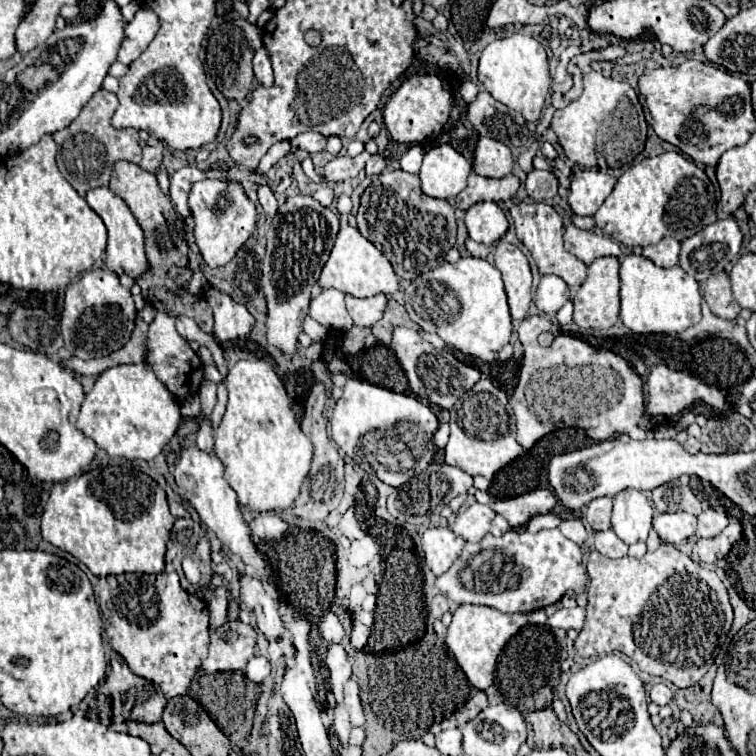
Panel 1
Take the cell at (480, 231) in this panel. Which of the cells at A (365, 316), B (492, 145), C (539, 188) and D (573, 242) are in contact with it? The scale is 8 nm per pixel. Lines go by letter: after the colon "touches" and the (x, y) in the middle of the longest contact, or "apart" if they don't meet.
A: apart
B: apart
C: apart
D: apart

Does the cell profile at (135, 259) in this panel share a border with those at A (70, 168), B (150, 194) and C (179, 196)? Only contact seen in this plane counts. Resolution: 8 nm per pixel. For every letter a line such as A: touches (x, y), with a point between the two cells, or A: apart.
A: touches (95, 188)
B: touches (138, 224)
C: apart

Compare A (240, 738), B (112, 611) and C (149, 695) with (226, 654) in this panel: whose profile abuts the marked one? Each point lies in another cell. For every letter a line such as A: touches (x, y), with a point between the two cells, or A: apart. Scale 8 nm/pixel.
A: touches (227, 670)
B: touches (207, 648)
C: apart

